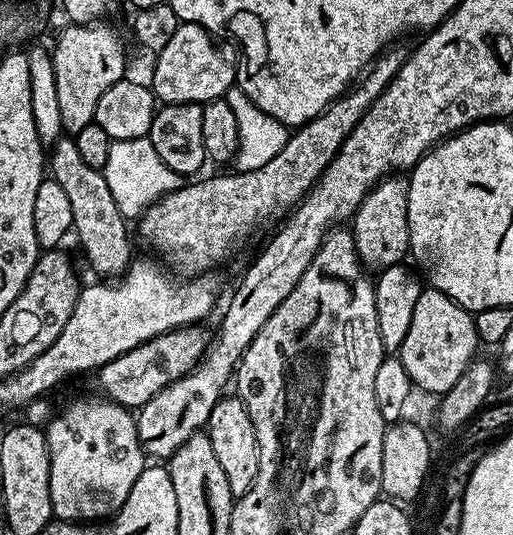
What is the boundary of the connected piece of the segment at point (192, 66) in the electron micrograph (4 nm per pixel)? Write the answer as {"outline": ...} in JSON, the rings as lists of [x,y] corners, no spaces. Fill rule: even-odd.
{"outline":[[[179,22],[176,33],[156,53],[154,63],[154,83],[152,90],[159,104],[168,103],[210,103],[221,99],[235,86],[236,71],[230,63],[214,48],[215,40],[209,31],[198,23]]]}

